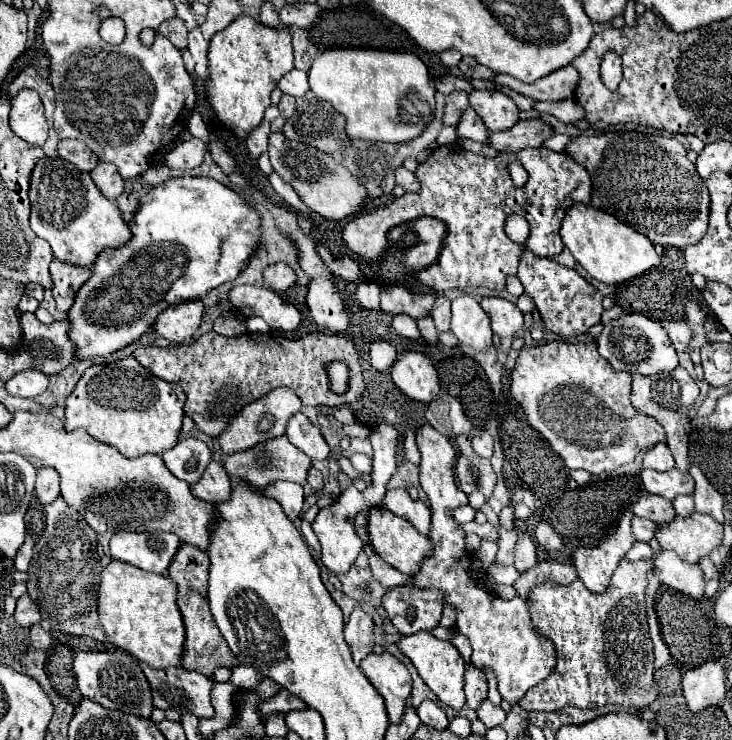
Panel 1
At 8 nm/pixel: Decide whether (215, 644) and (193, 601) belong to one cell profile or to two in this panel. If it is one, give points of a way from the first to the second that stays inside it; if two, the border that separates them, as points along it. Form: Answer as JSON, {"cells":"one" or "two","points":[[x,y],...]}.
{"cells":"one","points":[[213,641],[205,635]]}

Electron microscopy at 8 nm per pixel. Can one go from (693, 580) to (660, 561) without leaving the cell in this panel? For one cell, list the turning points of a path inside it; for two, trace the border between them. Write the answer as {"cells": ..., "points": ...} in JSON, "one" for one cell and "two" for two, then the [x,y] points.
{"cells":"one","points":[[677,569]]}

